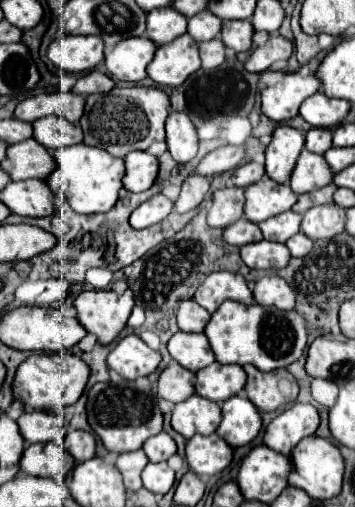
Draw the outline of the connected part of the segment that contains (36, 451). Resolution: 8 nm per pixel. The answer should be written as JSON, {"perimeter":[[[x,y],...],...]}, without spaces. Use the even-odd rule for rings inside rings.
{"perimeter":[[[56,442],[30,444],[22,454],[20,470],[30,476],[62,480],[68,474],[68,452]]]}

